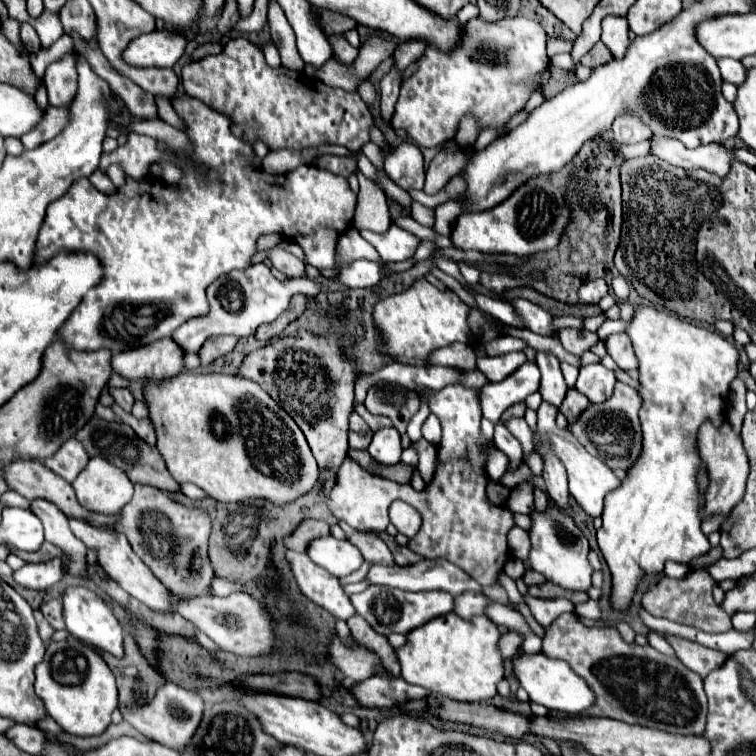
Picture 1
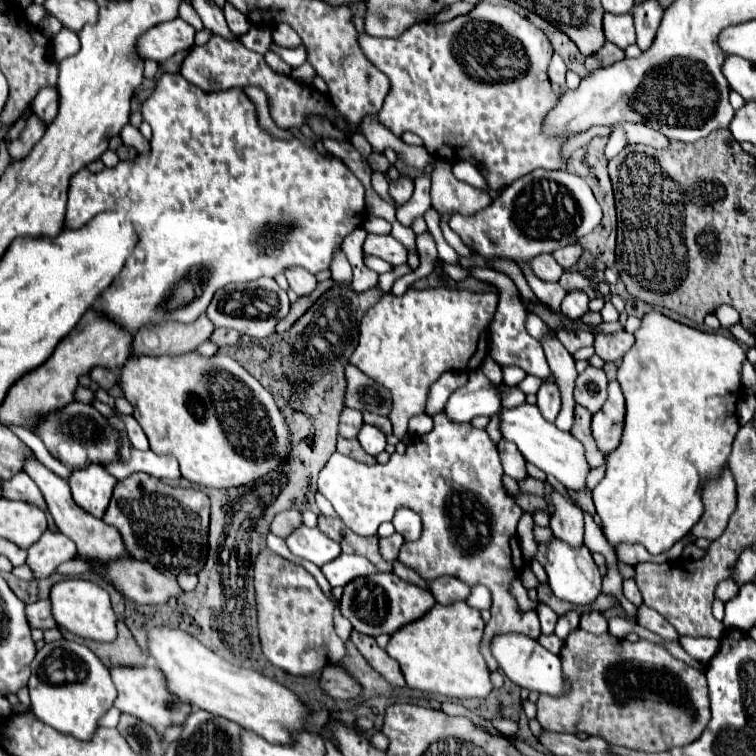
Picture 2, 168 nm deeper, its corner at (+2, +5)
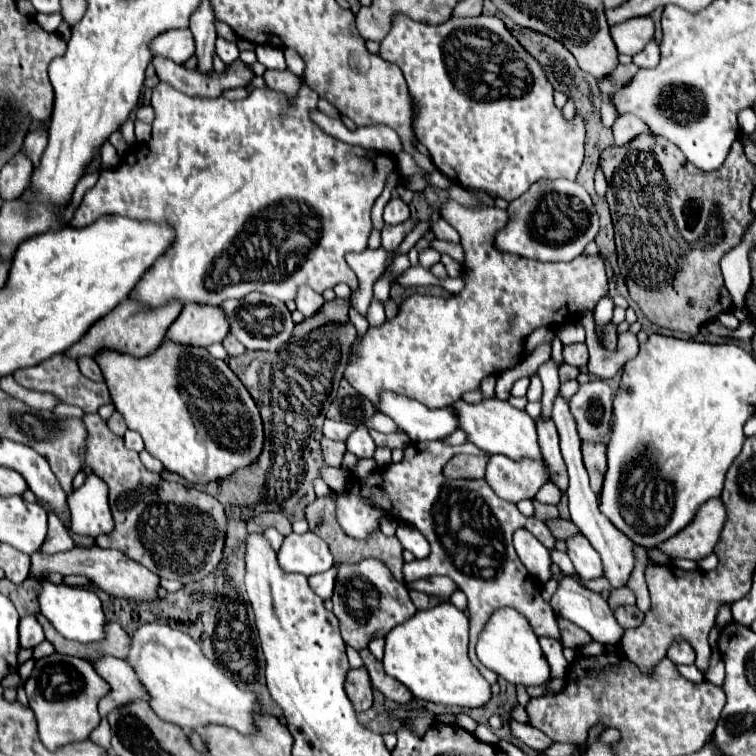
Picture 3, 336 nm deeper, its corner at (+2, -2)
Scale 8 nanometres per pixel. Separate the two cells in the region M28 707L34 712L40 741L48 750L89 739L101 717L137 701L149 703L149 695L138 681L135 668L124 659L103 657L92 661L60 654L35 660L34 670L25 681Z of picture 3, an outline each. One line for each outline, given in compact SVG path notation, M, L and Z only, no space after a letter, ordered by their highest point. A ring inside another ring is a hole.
M58 652L35 660L34 670L24 687L28 707L36 717L40 741L51 751L89 739L101 722L98 704L110 692L109 684L89 660Z
M103 657L101 660L92 661L91 664L110 686L109 694L101 698L98 704L101 717L108 717L108 714L117 708L127 707L137 701L149 703L148 692L138 681L135 668L132 668L127 660Z

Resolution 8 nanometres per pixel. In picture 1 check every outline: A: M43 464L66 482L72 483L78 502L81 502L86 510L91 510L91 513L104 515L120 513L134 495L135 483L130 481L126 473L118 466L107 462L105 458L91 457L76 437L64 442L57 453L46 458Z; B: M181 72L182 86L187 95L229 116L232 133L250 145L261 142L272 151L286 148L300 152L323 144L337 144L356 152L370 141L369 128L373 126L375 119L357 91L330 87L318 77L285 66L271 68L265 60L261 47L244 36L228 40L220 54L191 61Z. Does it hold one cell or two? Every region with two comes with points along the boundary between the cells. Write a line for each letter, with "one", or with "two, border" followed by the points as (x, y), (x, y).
A: two, border (90, 456), (82, 469), (72, 482)
B: one

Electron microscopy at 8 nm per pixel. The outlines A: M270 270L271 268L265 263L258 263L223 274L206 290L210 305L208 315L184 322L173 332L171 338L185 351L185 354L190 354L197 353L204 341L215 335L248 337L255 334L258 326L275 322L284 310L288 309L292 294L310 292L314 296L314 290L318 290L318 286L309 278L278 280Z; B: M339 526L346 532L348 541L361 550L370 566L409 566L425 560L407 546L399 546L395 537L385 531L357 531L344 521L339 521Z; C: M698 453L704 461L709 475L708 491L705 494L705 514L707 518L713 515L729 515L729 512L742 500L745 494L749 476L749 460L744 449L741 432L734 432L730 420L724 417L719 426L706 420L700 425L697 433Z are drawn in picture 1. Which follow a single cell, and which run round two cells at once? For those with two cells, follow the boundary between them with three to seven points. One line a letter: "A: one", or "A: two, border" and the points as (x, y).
A: one
B: two, border (368, 533), (377, 535), (385, 543), (396, 564)
C: one

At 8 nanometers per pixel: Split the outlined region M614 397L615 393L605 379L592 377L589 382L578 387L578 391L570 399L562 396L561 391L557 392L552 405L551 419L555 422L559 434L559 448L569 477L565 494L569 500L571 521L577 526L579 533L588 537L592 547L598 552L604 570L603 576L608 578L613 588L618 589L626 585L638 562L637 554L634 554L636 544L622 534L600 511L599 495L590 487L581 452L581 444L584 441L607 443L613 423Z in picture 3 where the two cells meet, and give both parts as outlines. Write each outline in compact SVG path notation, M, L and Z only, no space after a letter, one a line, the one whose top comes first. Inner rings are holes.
M592 377L569 399L582 443L607 443L613 423L615 393L605 379Z
M561 391L557 392L557 396L553 401L551 410L551 419L555 422L559 434L559 448L561 450L562 459L565 462L565 469L569 477L569 484L566 490L566 496L569 500L569 510L571 514L571 521L577 526L579 533L588 537L594 550L598 552L604 575L610 581L613 588L618 589L626 585L628 577L637 564L637 554L634 554L636 544L622 534L606 515L600 511L599 495L595 494L592 487L590 487L589 477L584 467L584 462L581 452L581 438L579 436L579 428L576 423L576 418L570 410L569 399L562 396Z

